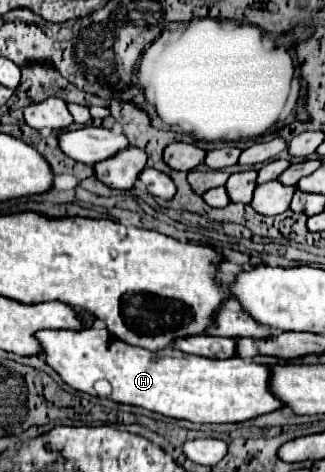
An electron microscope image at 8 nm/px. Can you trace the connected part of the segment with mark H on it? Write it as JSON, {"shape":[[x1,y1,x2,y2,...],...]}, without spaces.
{"shape":[[104,325,80,331,44,329,36,333,36,339,40,341,40,357,72,389,94,395,92,385,98,379,106,379,112,385,112,401,144,407,166,417,192,423,238,423,282,407,266,389,268,367,250,359,208,359,182,353,174,347,148,351,112,337]]}

